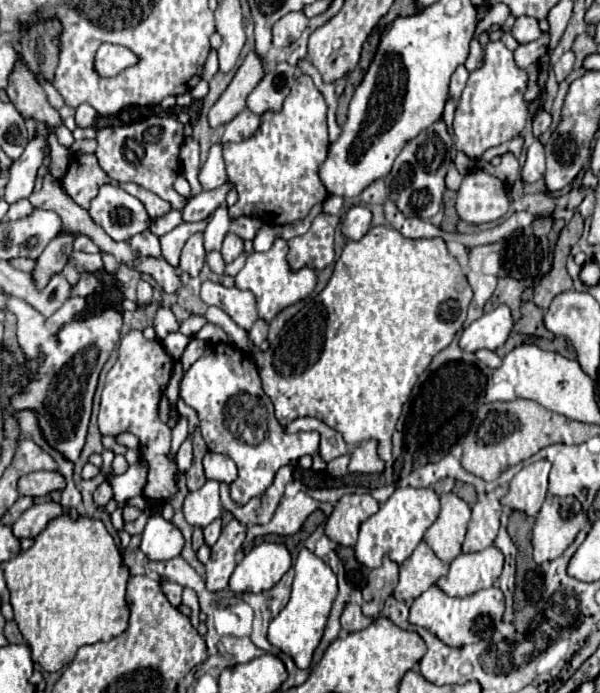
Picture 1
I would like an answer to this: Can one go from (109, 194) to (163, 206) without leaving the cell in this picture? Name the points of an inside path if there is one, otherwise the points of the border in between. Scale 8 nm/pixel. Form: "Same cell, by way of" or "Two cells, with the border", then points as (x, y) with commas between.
Two cells, with the border (123, 189), (123, 191), (133, 195), (133, 197), (136, 197), (143, 203), (152, 220)

